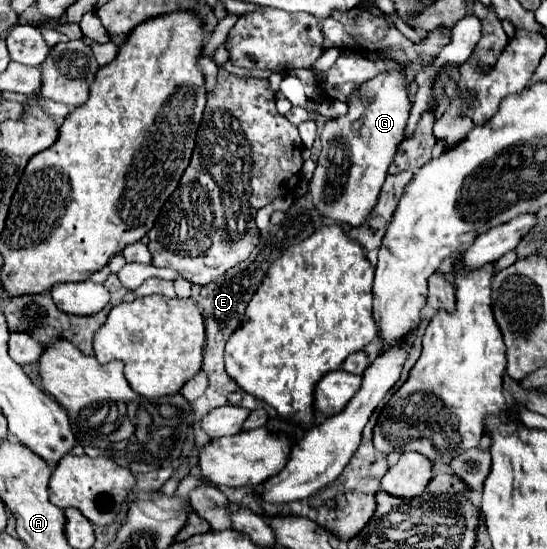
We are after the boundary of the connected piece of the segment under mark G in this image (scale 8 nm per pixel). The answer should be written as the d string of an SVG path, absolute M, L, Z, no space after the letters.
M437 27L429 31L421 43L415 43L415 59L401 63L393 71L379 73L377 77L365 81L361 89L355 89L347 101L347 115L339 115L325 123L321 131L321 155L309 189L313 193L313 205L323 217L337 223L349 223L353 227L361 225L377 203L381 185L387 177L387 167L391 165L399 143L405 139L405 127L413 99L409 95L409 85L415 83L415 75L429 67L439 51L451 41L449 27Z

